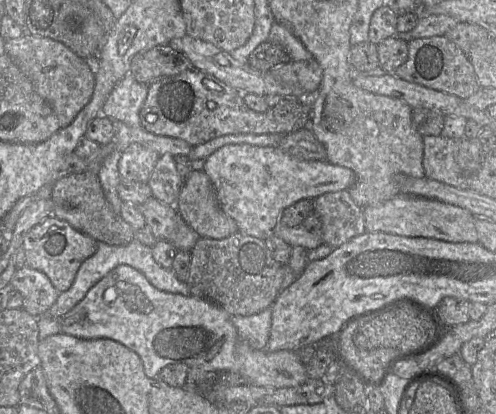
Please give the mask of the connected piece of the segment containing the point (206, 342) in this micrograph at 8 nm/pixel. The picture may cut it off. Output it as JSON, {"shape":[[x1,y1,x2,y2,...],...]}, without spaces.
{"shape":[[120,265,96,283,79,303,58,319,61,333,83,339,109,338,133,350,141,358,144,372,149,378,159,378,159,372,167,365,184,363,188,367,196,366,206,371,238,373,253,386,298,387,308,380,305,365,295,351,267,352,264,349,254,349,240,338,231,318,228,312,214,303,193,295,183,296,161,291,138,270]]}

